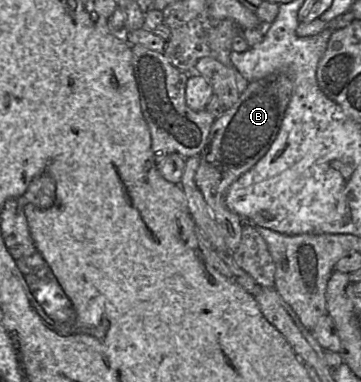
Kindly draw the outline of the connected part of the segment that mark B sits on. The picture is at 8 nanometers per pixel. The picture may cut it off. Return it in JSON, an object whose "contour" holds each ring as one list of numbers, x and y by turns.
{"contour":[[274,73,249,82,237,102,214,120,205,148,200,154,195,183,221,229,230,253,240,243,244,221,228,209,224,201,225,194,230,185,250,170,269,150,279,132,292,89,292,80,285,73]]}

